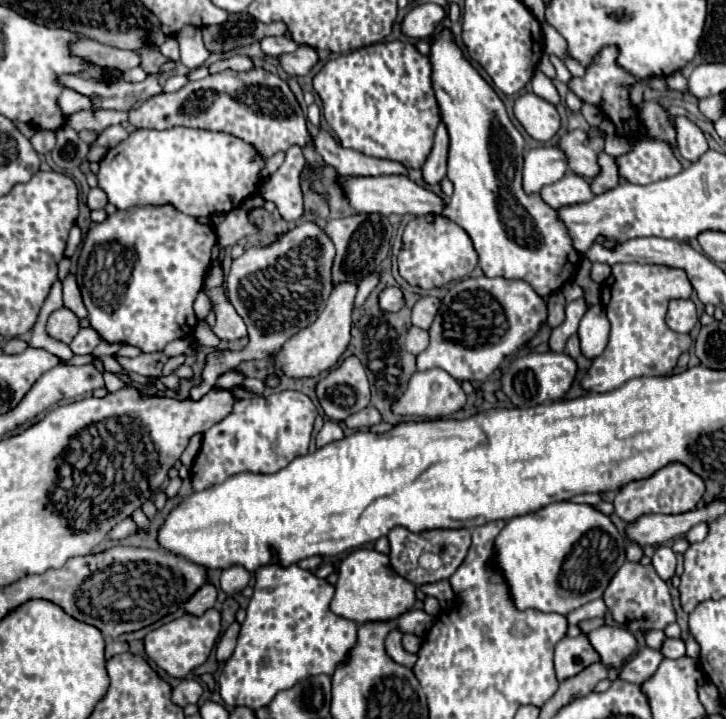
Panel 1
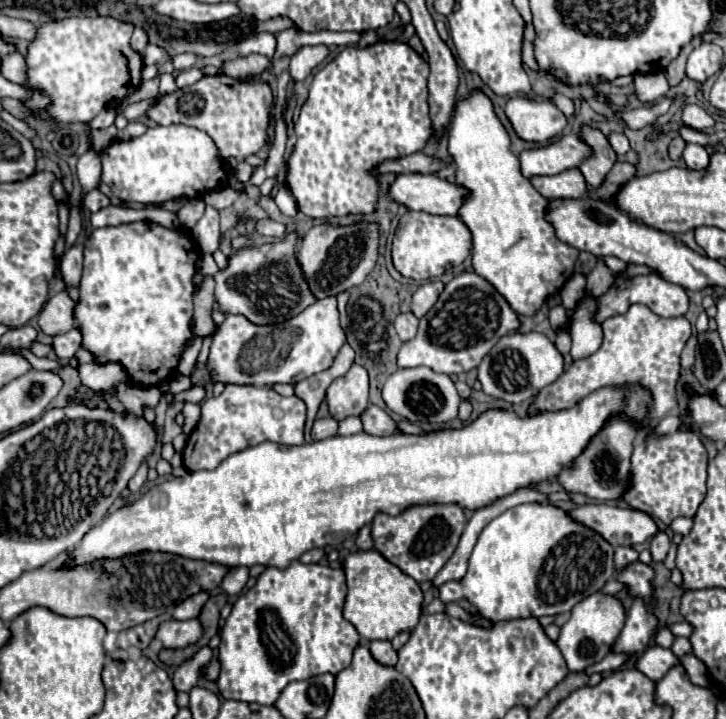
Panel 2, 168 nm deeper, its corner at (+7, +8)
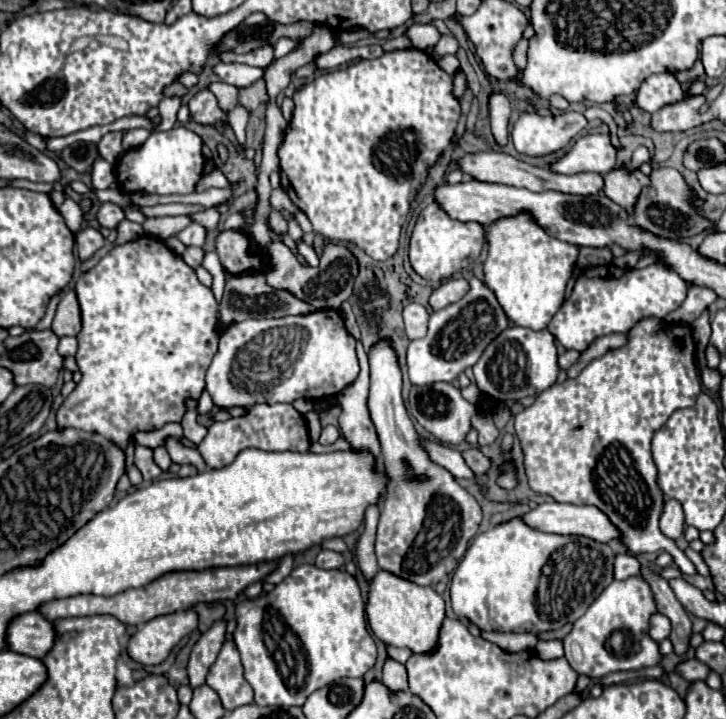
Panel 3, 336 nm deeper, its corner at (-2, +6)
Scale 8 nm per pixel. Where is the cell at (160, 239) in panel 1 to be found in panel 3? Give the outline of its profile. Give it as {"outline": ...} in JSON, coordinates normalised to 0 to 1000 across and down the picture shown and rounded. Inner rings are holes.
{"outline":[[[193,328],[182,337],[171,337],[171,339],[160,339],[154,342],[146,356],[140,356],[135,362],[135,367],[121,378],[113,381],[110,389],[105,392],[105,409],[107,409],[107,420],[110,420],[110,431],[113,431],[113,462],[107,465],[107,492],[105,492],[105,503],[110,509],[113,517],[113,529],[107,531],[105,542],[88,556],[88,562],[77,570],[77,581],[80,581],[80,595],[91,595],[91,592],[105,592],[113,598],[135,598],[138,604],[143,604],[146,609],[157,609],[157,615],[163,615],[163,620],[174,623],[176,609],[182,606],[185,598],[218,598],[223,595],[229,587],[245,587],[253,579],[253,554],[264,551],[273,554],[273,548],[281,542],[281,520],[300,487],[300,462],[295,459],[298,453],[298,431],[300,423],[295,417],[295,409],[289,401],[284,401],[281,395],[275,395],[267,373],[262,373],[245,353],[240,353],[234,345],[229,345],[229,339],[223,334],[212,334],[207,328]]]}

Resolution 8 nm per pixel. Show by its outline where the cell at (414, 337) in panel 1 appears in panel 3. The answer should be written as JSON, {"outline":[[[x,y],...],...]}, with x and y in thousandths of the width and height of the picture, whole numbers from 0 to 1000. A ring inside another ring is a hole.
{"outline":[[[565,423],[556,428],[556,451],[559,451],[559,465],[565,473],[570,470],[584,470],[587,467],[587,453],[590,453],[590,434],[579,423]]]}

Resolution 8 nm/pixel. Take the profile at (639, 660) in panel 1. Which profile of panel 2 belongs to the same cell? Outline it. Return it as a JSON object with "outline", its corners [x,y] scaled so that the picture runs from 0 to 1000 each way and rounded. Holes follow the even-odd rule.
{"outline":[[[897,898],[888,904],[888,910],[877,918],[877,929],[883,935],[888,935],[888,940],[894,940],[897,946],[910,946],[921,929],[933,926],[935,924],[935,915],[927,912],[924,904],[919,901],[910,901],[910,898]]]}

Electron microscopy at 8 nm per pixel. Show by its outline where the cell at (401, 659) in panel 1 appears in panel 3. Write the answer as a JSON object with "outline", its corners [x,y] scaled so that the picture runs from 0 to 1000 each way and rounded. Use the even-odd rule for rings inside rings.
{"outline":[[[532,915],[529,929],[526,929],[526,949],[537,957],[537,960],[559,960],[562,957],[562,943],[559,943],[559,926]]]}

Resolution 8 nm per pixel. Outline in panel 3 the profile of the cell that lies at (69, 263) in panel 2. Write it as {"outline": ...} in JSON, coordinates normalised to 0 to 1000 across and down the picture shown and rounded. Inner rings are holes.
{"outline":[[[116,317],[105,325],[105,339],[107,339],[107,359],[124,362],[143,342],[143,331],[135,320]]]}

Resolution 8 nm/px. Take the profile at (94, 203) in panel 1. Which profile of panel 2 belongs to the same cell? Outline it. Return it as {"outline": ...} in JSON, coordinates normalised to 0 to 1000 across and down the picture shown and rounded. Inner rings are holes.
{"outline":[[[128,264],[128,267],[123,267],[120,270],[120,275],[117,275],[117,289],[123,292],[123,295],[134,295],[134,292],[139,292],[139,289],[145,289],[145,287],[150,287],[153,281],[150,281],[150,275],[142,270],[142,267],[136,267],[136,264]]]}

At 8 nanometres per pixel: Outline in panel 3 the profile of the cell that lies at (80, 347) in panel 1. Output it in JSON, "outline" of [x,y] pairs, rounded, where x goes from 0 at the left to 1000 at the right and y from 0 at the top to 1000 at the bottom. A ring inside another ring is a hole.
{"outline":[[[99,467],[83,470],[80,490],[83,490],[83,495],[88,495],[88,498],[91,498],[91,495],[105,495],[105,490],[107,490],[107,473],[99,470]]]}

